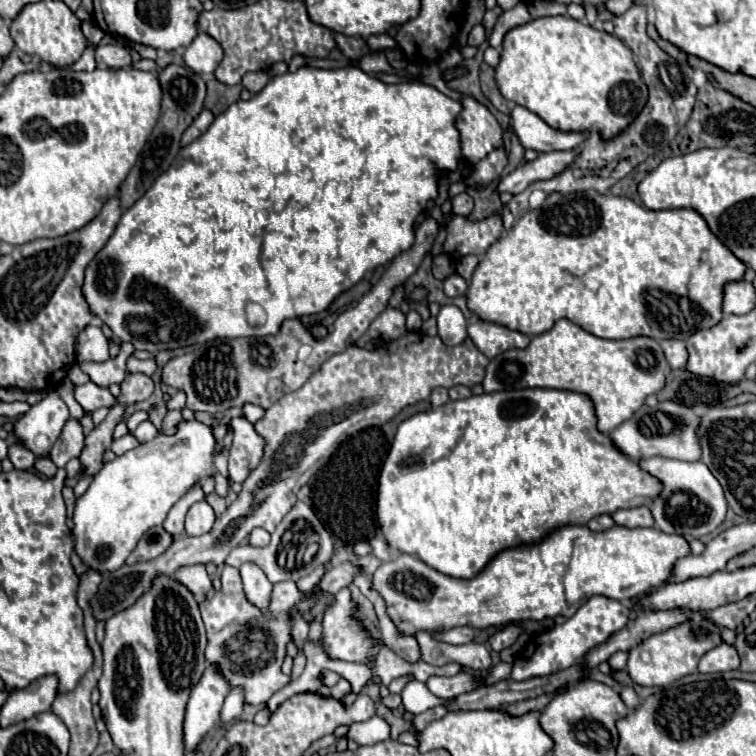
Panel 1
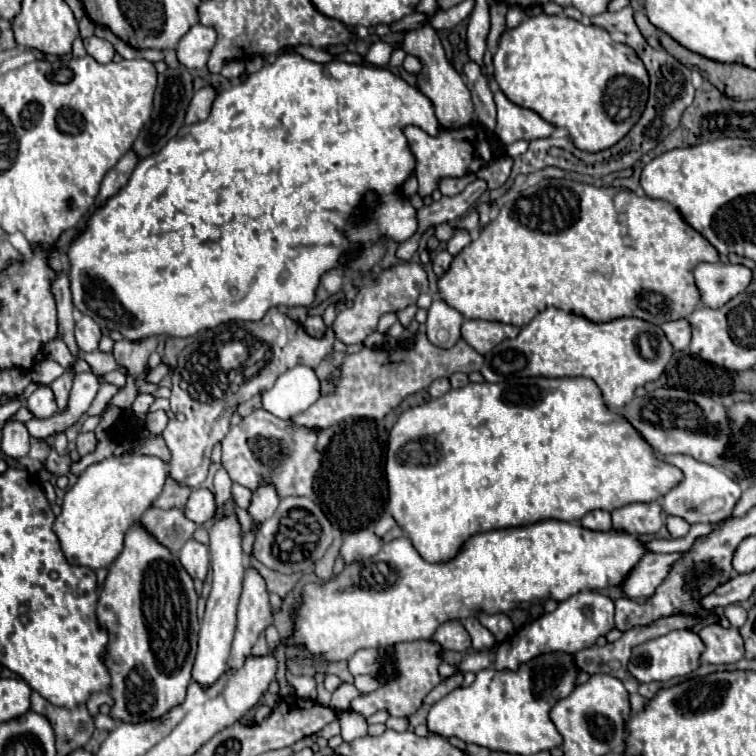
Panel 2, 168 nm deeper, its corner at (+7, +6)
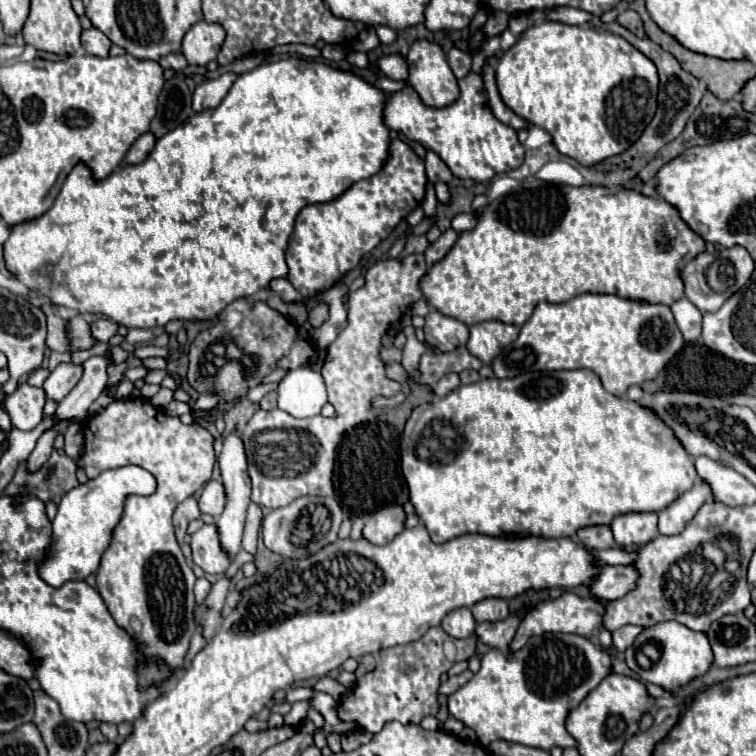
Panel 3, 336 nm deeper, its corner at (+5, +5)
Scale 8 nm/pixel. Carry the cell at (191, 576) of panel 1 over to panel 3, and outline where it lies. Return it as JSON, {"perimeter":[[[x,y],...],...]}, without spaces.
{"perimeter":[[[215,523],[203,525],[191,535],[191,549],[193,563],[199,565],[205,573],[225,573],[231,563],[231,555],[221,547]]]}

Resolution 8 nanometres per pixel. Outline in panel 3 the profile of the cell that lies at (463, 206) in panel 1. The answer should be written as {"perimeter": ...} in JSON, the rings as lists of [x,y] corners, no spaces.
{"perimeter":[[[435,151],[425,153],[425,167],[427,167],[427,177],[431,183],[437,183],[437,181],[449,183],[453,179],[451,169],[443,163],[443,159]]]}

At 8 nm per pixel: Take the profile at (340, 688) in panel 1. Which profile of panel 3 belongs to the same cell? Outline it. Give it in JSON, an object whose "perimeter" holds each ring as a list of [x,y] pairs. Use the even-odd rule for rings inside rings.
{"perimeter":[[[441,625],[431,627],[421,639],[409,643],[409,645],[395,645],[381,649],[371,655],[363,655],[359,659],[359,667],[355,669],[357,681],[355,685],[341,697],[339,707],[337,707],[337,717],[345,723],[355,723],[371,733],[379,733],[387,721],[401,721],[401,723],[421,723],[423,717],[427,715],[437,715],[439,711],[439,677],[441,673],[449,671],[449,667],[457,661],[469,661],[469,657],[475,653],[475,647],[479,643],[479,637],[473,633],[467,639],[455,639],[443,631]],[[447,649],[453,651],[453,655],[447,655]]]}

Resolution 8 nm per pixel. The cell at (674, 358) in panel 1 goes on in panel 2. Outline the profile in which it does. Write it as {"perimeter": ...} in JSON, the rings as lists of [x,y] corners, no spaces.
{"perimeter":[[[677,320],[677,322],[669,322],[661,326],[667,340],[671,342],[673,350],[687,350],[689,340],[691,340],[691,328],[687,324],[687,320]]]}

